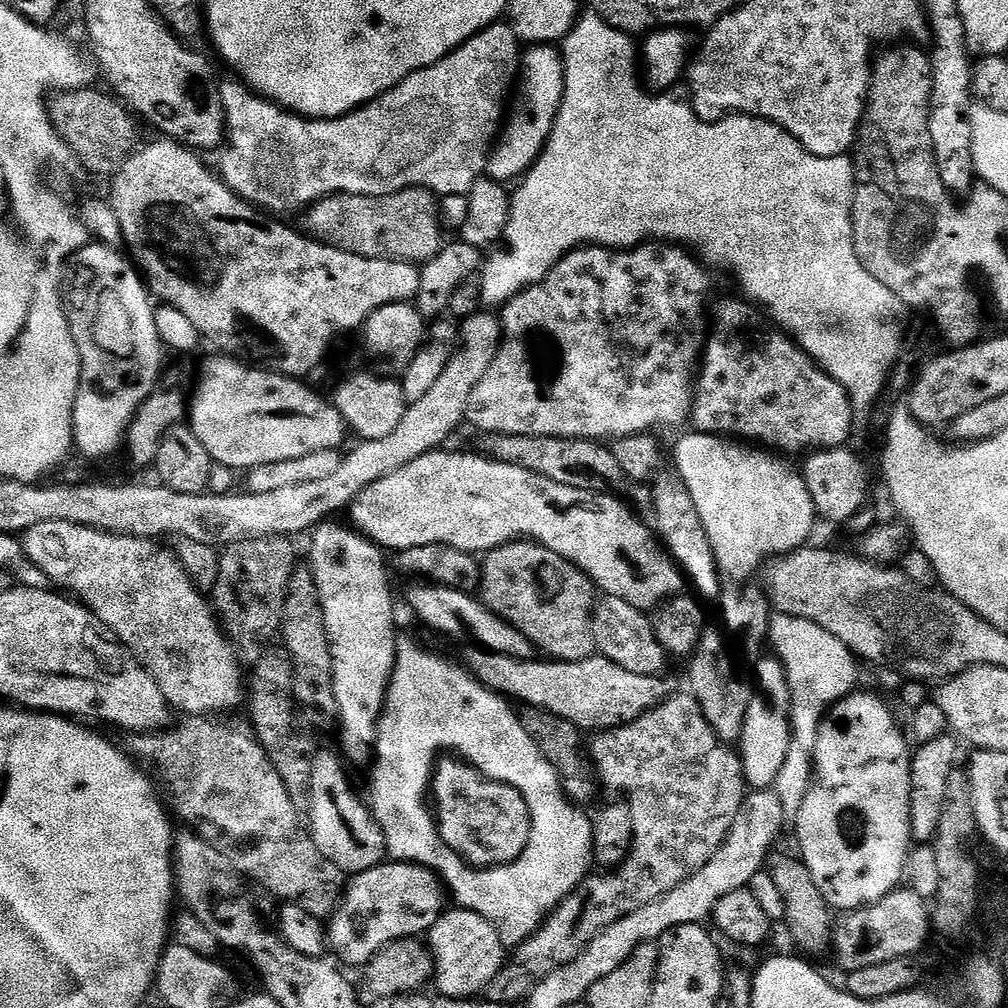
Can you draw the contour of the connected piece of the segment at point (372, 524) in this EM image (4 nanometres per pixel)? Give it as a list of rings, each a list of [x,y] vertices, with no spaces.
[[[448,450],[422,454],[422,458],[414,458],[414,462],[402,466],[402,470],[394,470],[394,474],[378,478],[378,482],[370,482],[370,486],[366,486],[366,490],[362,490],[350,504],[351,523],[356,531],[379,544],[381,549],[393,548],[396,554],[414,546],[431,544],[487,554],[514,540],[530,540],[577,564],[604,596],[622,598],[622,602],[630,602],[630,606],[641,610],[655,609],[677,595],[683,589],[680,587],[685,587],[685,577],[658,539],[653,525],[649,521],[647,524],[630,505],[623,504],[615,495],[561,486],[542,474],[490,460],[475,451],[444,451]]]

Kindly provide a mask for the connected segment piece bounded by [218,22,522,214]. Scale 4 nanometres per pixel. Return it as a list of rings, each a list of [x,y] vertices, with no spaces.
[[[497,22],[488,28],[484,28],[478,34],[474,34],[474,38],[470,38],[465,44],[458,46],[450,54],[446,54],[446,58],[434,62],[434,66],[426,66],[422,70],[410,74],[398,87],[392,88],[389,92],[384,92],[376,100],[370,101],[369,104],[363,104],[360,108],[355,108],[353,112],[347,112],[345,116],[339,116],[333,120],[309,120],[307,116],[299,116],[296,112],[287,112],[279,104],[266,99],[265,96],[259,96],[257,92],[252,91],[247,84],[239,79],[231,78],[232,80],[226,81],[225,84],[223,81],[219,85],[226,129],[226,143],[219,153],[219,156],[221,155],[220,168],[218,167],[219,175],[228,185],[230,191],[268,214],[296,212],[299,208],[304,210],[322,198],[337,196],[343,192],[355,196],[385,196],[407,188],[427,188],[429,192],[440,198],[443,196],[467,197],[469,190],[474,186],[474,182],[485,175],[488,157],[494,147],[494,141],[501,131],[502,121],[506,116],[506,105],[509,103],[510,93],[517,83],[521,68],[522,41],[516,37],[514,30],[508,23]]]

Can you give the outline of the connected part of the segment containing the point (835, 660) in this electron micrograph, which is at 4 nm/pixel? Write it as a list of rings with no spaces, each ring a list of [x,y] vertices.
[[[773,615],[768,626],[768,640],[771,651],[782,662],[786,678],[790,682],[792,741],[790,750],[786,750],[786,762],[782,762],[782,770],[776,779],[774,791],[778,802],[782,802],[785,821],[794,822],[812,785],[812,769],[820,724],[828,715],[828,709],[839,700],[851,696],[857,687],[858,660],[841,640],[834,638],[834,634],[822,630],[822,626],[806,618]]]

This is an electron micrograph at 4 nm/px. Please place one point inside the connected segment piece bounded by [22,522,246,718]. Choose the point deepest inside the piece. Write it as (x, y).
(143, 596)

